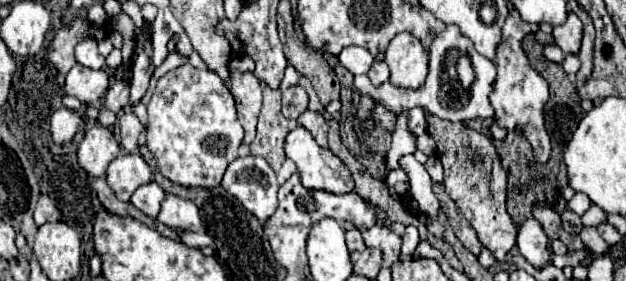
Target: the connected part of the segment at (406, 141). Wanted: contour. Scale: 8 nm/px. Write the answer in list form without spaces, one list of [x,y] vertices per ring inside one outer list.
[[[403,113],[399,117],[399,123],[395,127],[395,131],[392,134],[391,148],[387,154],[387,166],[386,173],[391,169],[396,169],[396,162],[407,154],[413,154],[416,150],[416,137],[413,137],[409,131],[407,131],[407,113]]]

